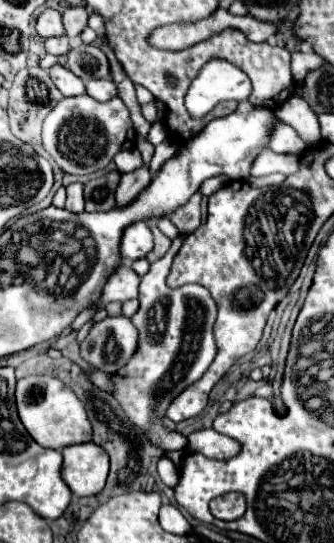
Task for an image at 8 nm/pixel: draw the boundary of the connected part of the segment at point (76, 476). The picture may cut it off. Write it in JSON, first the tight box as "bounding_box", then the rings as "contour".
{"bounding_box":[61,441,109,497],"contour":[[[93,441],[77,443],[61,449],[61,479],[79,497],[91,497],[105,485],[109,473],[109,457],[103,447]]]}

